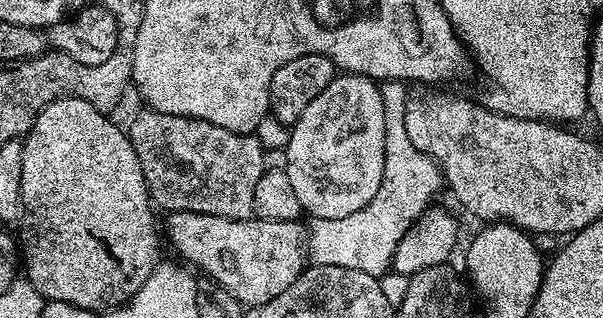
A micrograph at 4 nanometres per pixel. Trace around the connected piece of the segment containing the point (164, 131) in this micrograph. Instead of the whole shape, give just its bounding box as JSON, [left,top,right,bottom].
[129,108,265,221]

